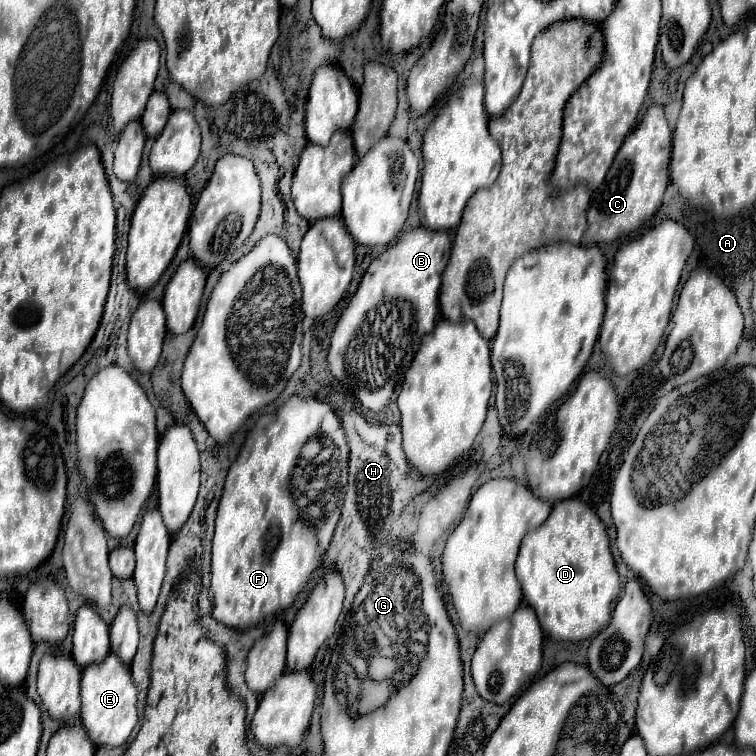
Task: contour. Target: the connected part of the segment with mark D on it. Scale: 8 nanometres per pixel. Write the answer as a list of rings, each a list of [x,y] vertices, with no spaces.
[[[567,498],[553,506],[549,518],[523,538],[515,570],[523,588],[523,598],[537,612],[541,628],[553,640],[563,640],[563,642],[587,640],[599,634],[603,628],[607,628],[611,620],[613,600],[619,596],[621,582],[613,562],[605,526],[595,514],[595,510],[591,510],[591,506],[587,506],[583,500]]]

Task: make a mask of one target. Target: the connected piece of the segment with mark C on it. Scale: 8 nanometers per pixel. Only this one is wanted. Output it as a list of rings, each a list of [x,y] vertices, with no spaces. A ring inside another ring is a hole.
[[[649,106],[641,124],[625,138],[623,146],[619,148],[603,184],[591,196],[591,206],[587,212],[589,228],[583,236],[583,246],[589,248],[615,242],[635,232],[661,208],[663,194],[669,184],[667,162],[671,156],[671,134],[673,132],[665,118],[663,106]]]

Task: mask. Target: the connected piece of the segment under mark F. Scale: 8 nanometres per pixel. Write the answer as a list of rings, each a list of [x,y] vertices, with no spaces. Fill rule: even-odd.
[[[293,396],[289,398],[279,410],[277,410],[277,416],[275,420],[263,430],[263,434],[267,436],[267,444],[265,446],[255,446],[255,432],[249,434],[249,438],[245,440],[237,460],[231,464],[229,472],[227,472],[227,480],[225,480],[225,488],[223,488],[223,496],[221,496],[221,502],[219,502],[219,510],[217,510],[217,522],[215,522],[215,536],[213,536],[213,560],[211,560],[211,584],[209,584],[209,594],[211,594],[211,600],[213,600],[213,618],[223,622],[225,626],[229,628],[239,628],[239,630],[247,630],[247,628],[253,628],[257,626],[259,622],[263,622],[268,615],[274,615],[280,610],[289,608],[295,598],[301,594],[301,590],[307,586],[309,578],[311,578],[311,572],[319,566],[321,562],[321,556],[323,552],[327,552],[329,544],[331,544],[331,538],[333,538],[333,532],[335,532],[335,526],[339,522],[339,516],[341,516],[341,508],[339,504],[335,504],[335,508],[331,508],[331,512],[325,512],[325,492],[327,488],[335,488],[335,492],[339,492],[339,480],[347,480],[347,462],[349,462],[349,446],[347,446],[347,440],[345,440],[345,432],[343,432],[343,426],[339,422],[339,418],[335,416],[335,412],[329,408],[329,404],[323,404],[319,400],[313,400],[313,398],[299,398],[299,396]],[[327,416],[327,448],[331,448],[331,452],[335,452],[335,460],[339,460],[339,464],[335,464],[335,460],[331,460],[331,452],[323,452],[323,444],[319,444],[319,440],[309,440],[309,438],[315,438],[321,434],[321,426],[323,426],[323,420]],[[291,494],[293,498],[297,500],[297,506],[299,506],[299,512],[301,514],[319,514],[319,512],[325,512],[325,514],[319,514],[323,516],[323,520],[309,520],[309,526],[307,526],[307,516],[295,516],[295,520],[291,520],[291,524],[287,524],[287,528],[279,528],[279,512],[283,512],[283,504],[287,504],[287,500],[291,500]]]

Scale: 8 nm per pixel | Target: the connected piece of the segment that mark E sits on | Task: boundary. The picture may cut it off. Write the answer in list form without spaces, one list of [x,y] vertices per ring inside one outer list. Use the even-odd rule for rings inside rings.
[[[111,652],[101,664],[83,670],[81,680],[81,722],[95,746],[117,748],[127,742],[137,724],[137,688],[129,668]]]

